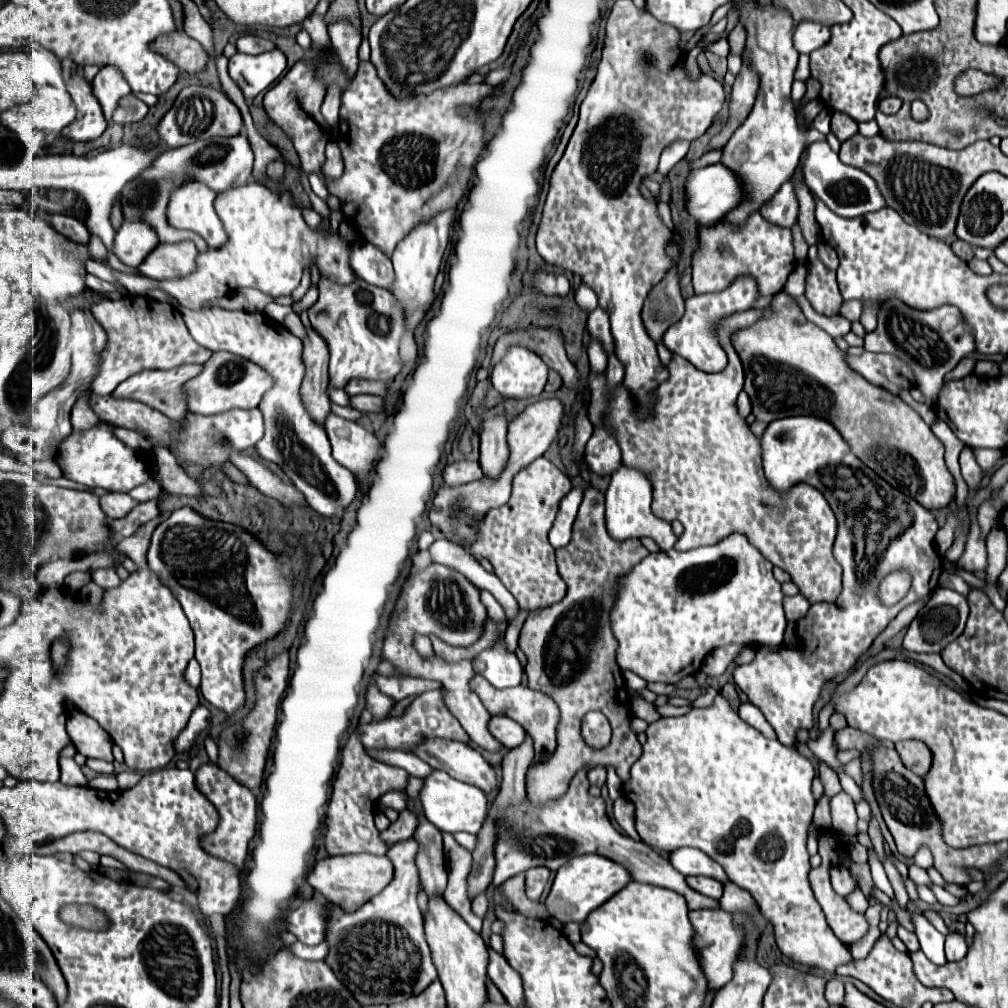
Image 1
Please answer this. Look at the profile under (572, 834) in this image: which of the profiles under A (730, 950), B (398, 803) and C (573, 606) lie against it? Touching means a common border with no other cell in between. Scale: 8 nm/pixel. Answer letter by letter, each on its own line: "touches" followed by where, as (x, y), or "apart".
A: touches (704, 908)
B: apart
C: touches (556, 797)

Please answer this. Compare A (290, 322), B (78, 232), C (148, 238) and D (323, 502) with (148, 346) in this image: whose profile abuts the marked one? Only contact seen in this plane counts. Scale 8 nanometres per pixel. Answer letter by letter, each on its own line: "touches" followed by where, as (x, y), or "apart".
A: apart
B: apart
C: apart
D: touches (190, 333)

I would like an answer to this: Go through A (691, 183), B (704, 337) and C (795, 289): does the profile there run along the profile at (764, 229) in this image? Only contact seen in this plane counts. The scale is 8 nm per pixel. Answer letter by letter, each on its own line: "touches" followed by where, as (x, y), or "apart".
A: touches (711, 224)
B: touches (731, 284)
C: touches (788, 277)

